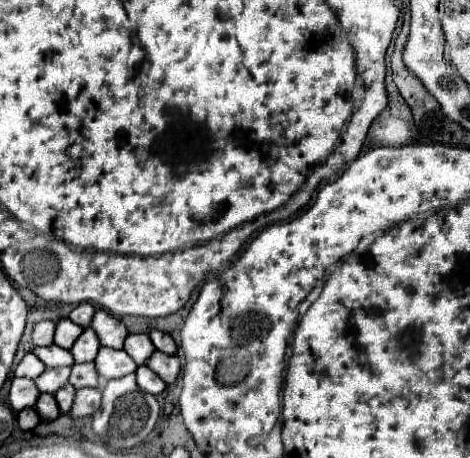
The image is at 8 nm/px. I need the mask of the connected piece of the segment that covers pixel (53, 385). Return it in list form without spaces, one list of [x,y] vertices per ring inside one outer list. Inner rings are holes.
[[[56,367],[56,369],[46,369],[36,379],[36,385],[42,393],[56,393],[68,383],[68,379],[70,379],[70,367]]]

